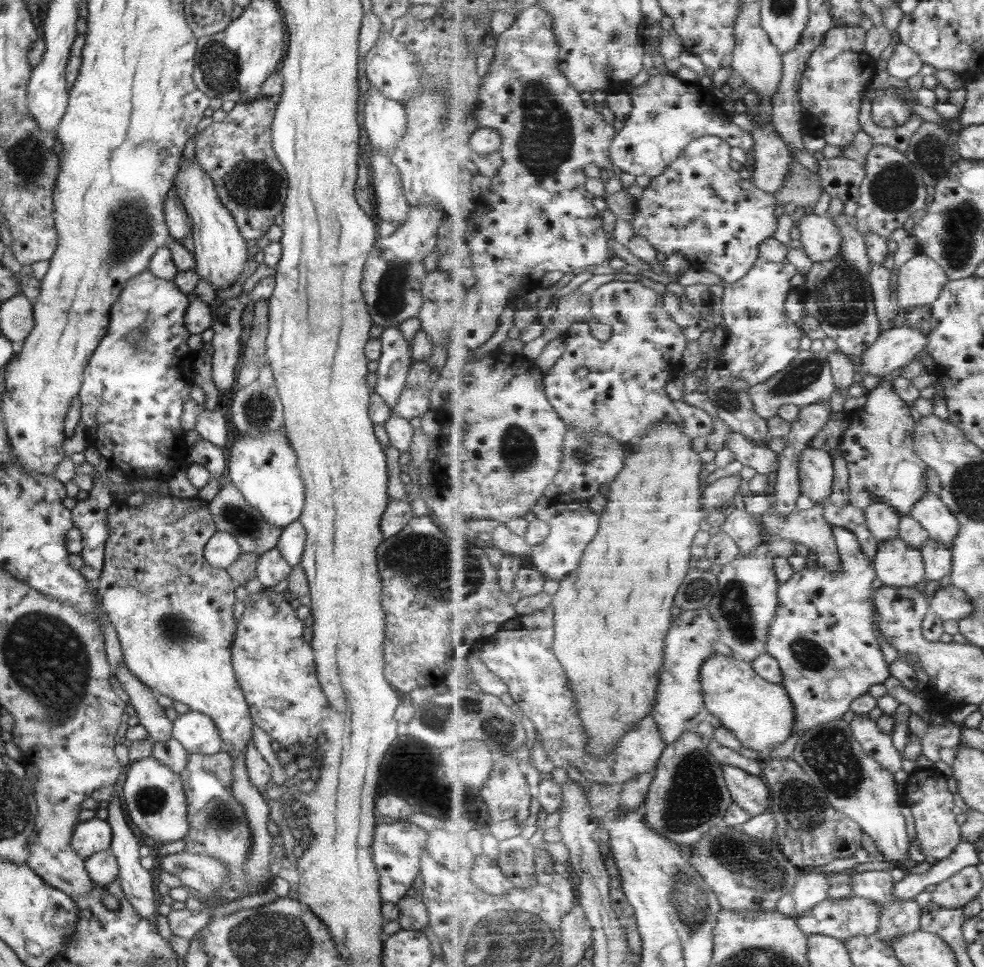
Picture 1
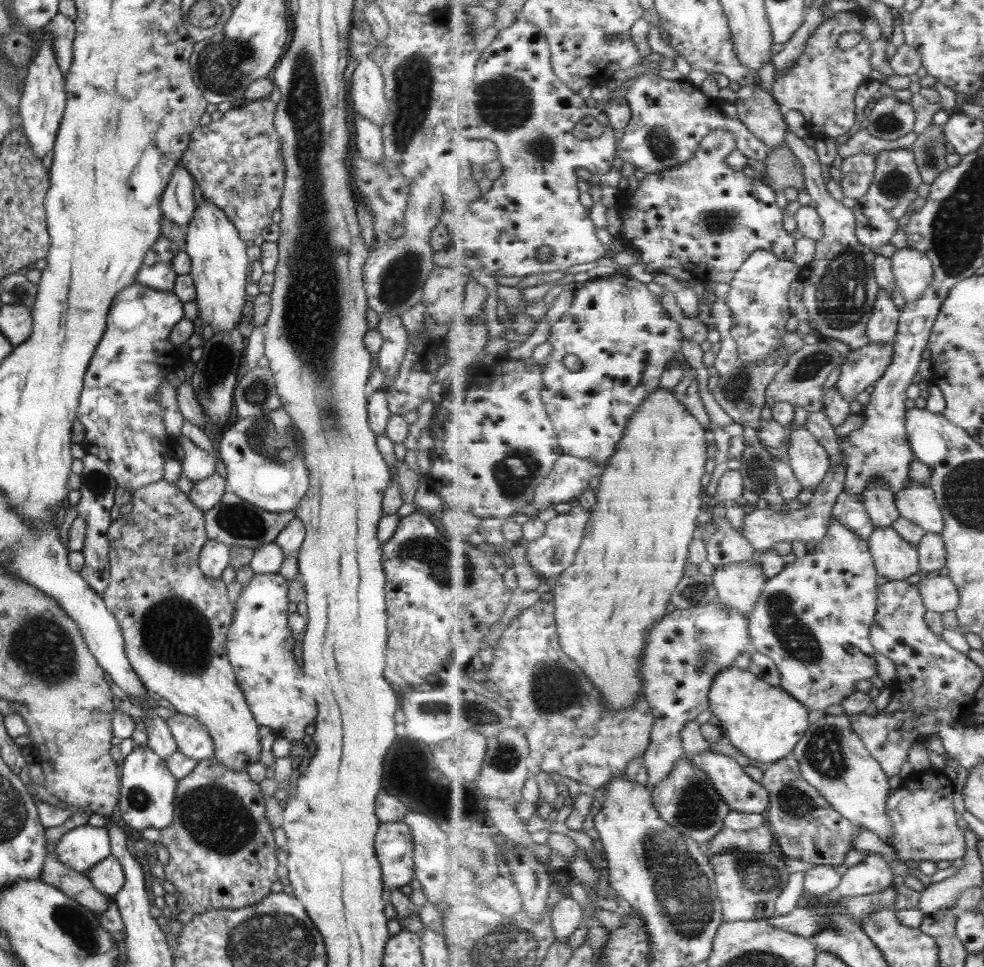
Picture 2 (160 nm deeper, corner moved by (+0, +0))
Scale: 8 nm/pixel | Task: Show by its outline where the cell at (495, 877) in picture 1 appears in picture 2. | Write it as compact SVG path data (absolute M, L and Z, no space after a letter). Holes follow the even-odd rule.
M501 876L495 882L483 886L481 890L477 887L472 888L471 891L507 918L513 918L518 912L524 910L522 894L513 878Z

